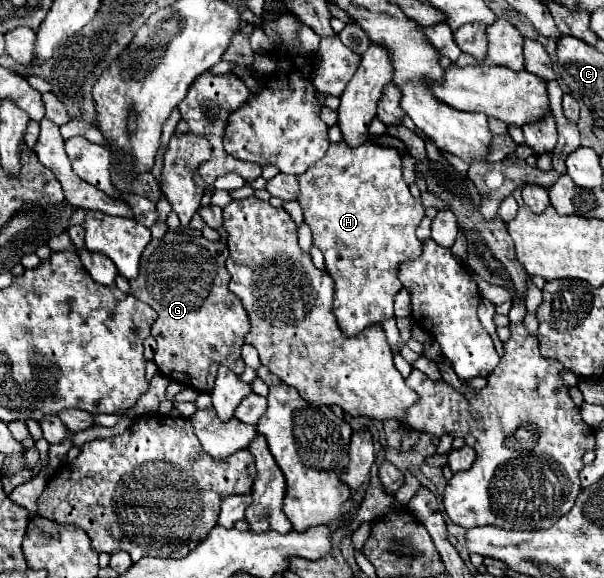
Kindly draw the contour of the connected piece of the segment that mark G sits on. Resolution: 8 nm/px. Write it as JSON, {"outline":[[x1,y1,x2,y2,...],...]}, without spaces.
{"outline":[[181,228,177,232,167,232,161,240,151,240,141,254,141,268,137,280,131,280,131,294,141,302,147,302,157,310,157,320,153,322,151,336,157,340,157,352,153,362,159,372,181,386,195,388,199,392,207,392,207,376,211,364,225,364,235,374,241,374,245,362,241,360,241,346,245,342,245,334,251,328,249,316,237,296,229,292,229,274,225,268,225,260,229,250,223,242,207,242,199,230]]}

